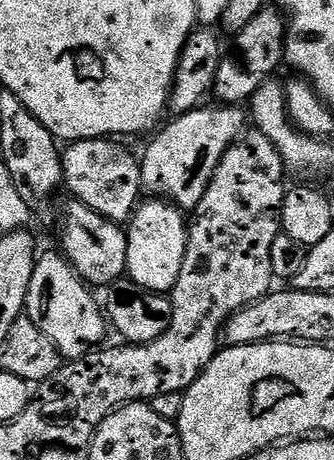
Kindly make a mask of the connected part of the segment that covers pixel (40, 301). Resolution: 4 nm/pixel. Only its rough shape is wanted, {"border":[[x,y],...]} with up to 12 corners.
{"border":[[37,256],[27,317],[77,361],[106,317],[68,258]]}

